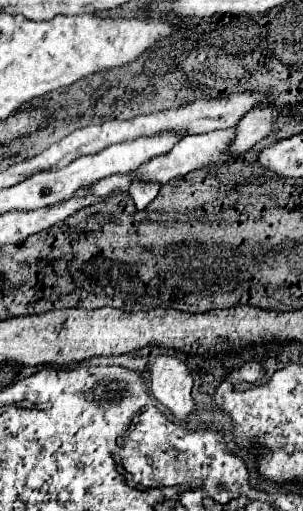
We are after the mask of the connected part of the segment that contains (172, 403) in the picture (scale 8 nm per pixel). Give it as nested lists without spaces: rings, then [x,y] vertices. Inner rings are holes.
[[[157,357],[151,367],[151,395],[183,421],[193,411],[193,379],[187,365],[175,357]]]

